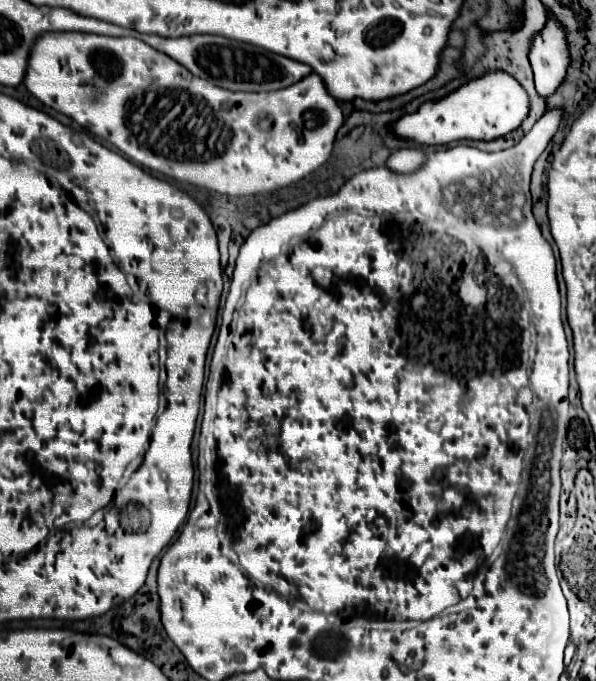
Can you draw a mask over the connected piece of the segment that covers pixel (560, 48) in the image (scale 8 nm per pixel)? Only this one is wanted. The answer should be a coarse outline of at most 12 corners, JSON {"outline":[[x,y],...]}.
{"outline":[[553,12],[527,58],[537,92],[551,96],[569,68],[567,30]]}

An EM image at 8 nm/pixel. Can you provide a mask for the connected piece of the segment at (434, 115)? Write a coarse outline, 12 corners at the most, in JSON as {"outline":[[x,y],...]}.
{"outline":[[489,70],[391,124],[421,146],[495,140],[529,116],[525,88]]}

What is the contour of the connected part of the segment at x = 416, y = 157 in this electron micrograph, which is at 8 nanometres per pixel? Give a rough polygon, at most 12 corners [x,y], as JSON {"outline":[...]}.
{"outline":[[403,148],[389,156],[387,166],[411,172],[423,164],[421,150]]}

